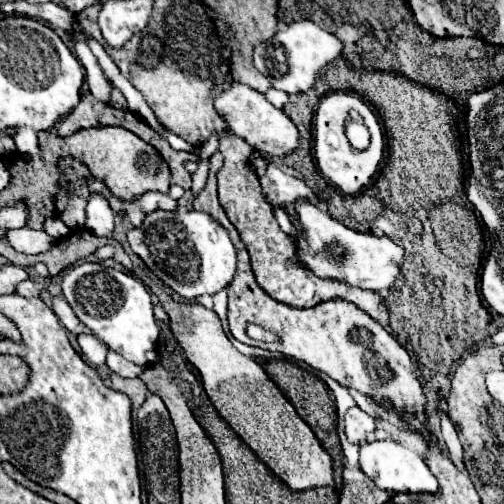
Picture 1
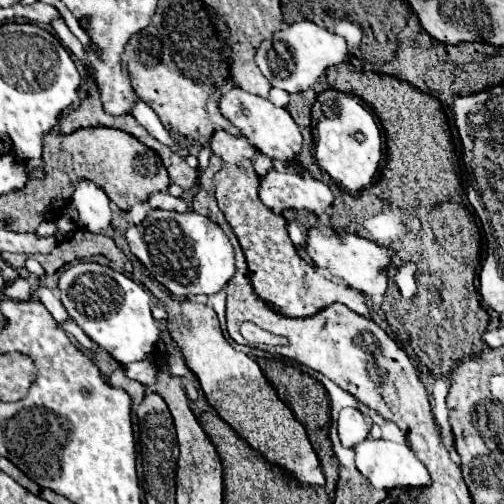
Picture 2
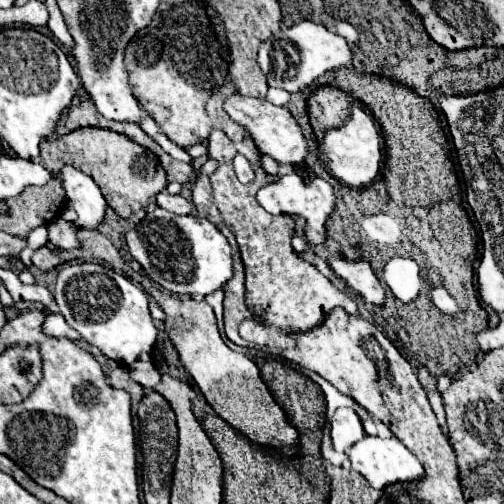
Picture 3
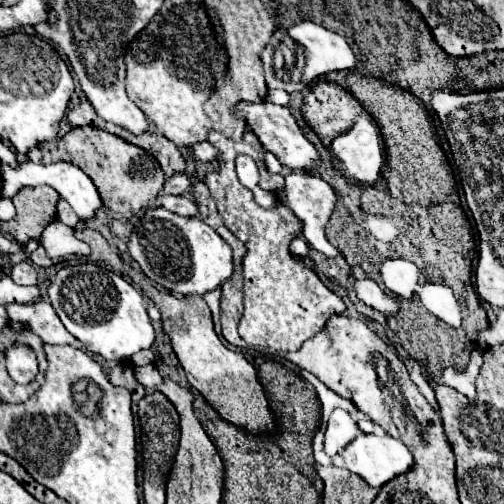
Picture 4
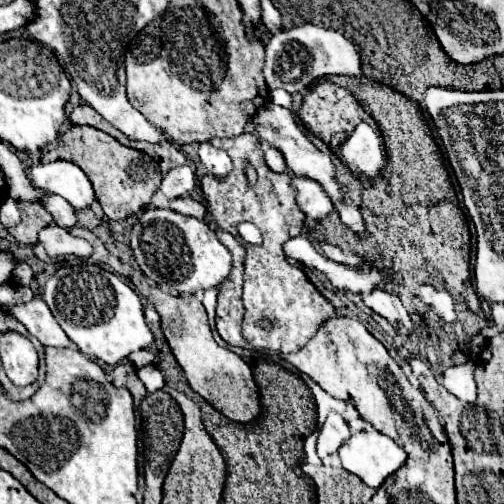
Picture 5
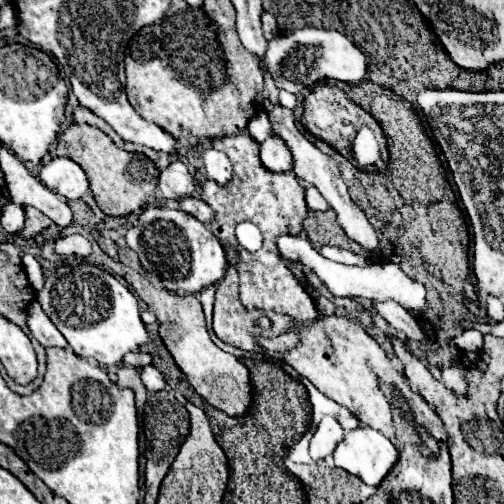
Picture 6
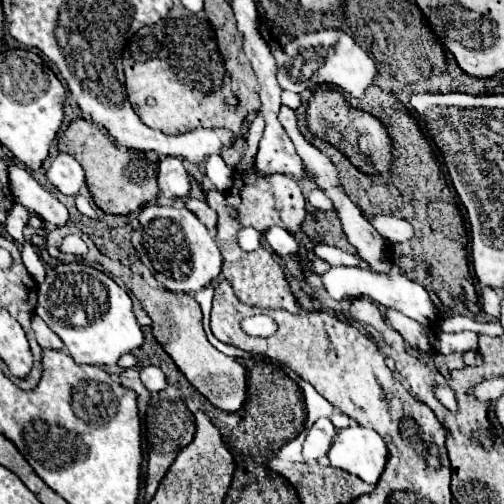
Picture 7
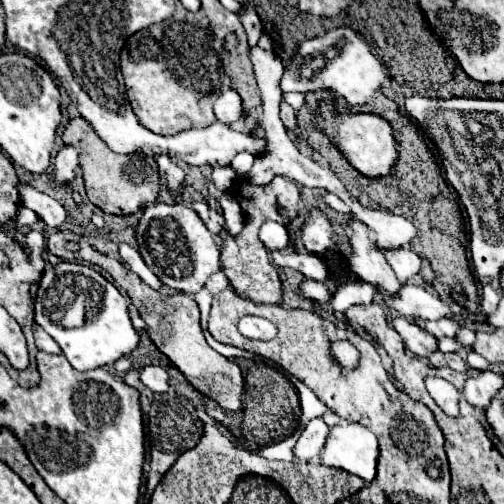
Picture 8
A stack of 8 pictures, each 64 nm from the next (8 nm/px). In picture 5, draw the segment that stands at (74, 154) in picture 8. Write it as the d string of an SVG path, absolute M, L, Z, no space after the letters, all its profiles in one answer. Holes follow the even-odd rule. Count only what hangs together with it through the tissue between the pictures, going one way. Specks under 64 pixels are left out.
M54 160L48 164L28 168L26 174L32 178L32 182L38 188L60 194L76 210L82 210L82 208L90 206L90 202L96 200L88 176L74 162Z

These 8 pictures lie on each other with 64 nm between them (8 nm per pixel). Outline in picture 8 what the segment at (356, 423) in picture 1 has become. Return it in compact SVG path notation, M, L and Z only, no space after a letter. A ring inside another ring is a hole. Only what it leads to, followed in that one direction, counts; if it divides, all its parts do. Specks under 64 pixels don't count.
M314 418L310 420L306 426L304 426L304 432L300 434L296 446L294 446L294 456L300 458L300 460L314 460L318 458L324 442L326 442L326 436L328 436L328 426L320 420L320 418Z

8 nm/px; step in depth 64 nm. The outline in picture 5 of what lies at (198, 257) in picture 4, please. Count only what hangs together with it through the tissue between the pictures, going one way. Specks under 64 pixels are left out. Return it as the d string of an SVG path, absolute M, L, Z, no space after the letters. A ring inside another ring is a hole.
M148 208L130 236L130 248L142 272L158 286L172 288L180 294L200 294L226 280L232 268L232 256L206 222L184 216L174 210Z

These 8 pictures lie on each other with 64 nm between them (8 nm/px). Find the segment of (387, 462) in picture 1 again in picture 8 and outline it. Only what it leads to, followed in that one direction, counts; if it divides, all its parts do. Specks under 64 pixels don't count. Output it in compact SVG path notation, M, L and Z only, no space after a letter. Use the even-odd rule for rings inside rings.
M340 422L332 426L320 454L326 466L356 474L364 482L372 482L376 476L378 440L362 424Z

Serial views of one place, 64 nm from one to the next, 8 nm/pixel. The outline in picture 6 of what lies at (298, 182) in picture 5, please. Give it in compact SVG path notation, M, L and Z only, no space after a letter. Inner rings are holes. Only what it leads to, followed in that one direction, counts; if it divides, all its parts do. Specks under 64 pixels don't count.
M310 186L310 188L306 190L306 204L308 204L308 208L320 210L320 212L326 212L326 210L330 208L330 204L324 200L324 196L322 196L314 186Z

